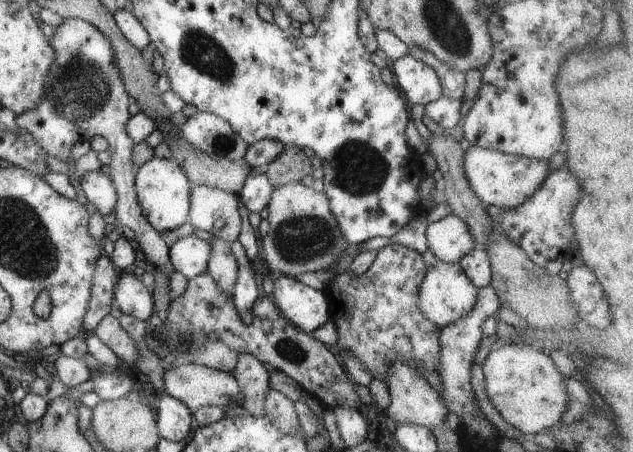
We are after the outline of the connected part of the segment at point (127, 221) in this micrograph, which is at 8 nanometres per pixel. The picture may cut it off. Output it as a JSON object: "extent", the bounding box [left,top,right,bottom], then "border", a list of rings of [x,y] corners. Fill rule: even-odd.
{"extent":[16,19,174,278],"border":[[[79,19],[61,22],[48,42],[56,51],[56,60],[49,68],[48,77],[53,79],[51,87],[44,91],[44,98],[29,111],[16,117],[21,130],[28,131],[42,150],[65,160],[71,147],[77,141],[89,141],[91,137],[103,137],[109,143],[111,169],[118,202],[115,217],[120,225],[129,227],[135,233],[139,249],[155,269],[168,278],[174,272],[169,259],[169,248],[161,234],[145,219],[135,191],[136,169],[132,160],[135,143],[126,132],[130,95],[123,85],[119,68],[114,61],[114,51],[110,41],[93,24]]]}

